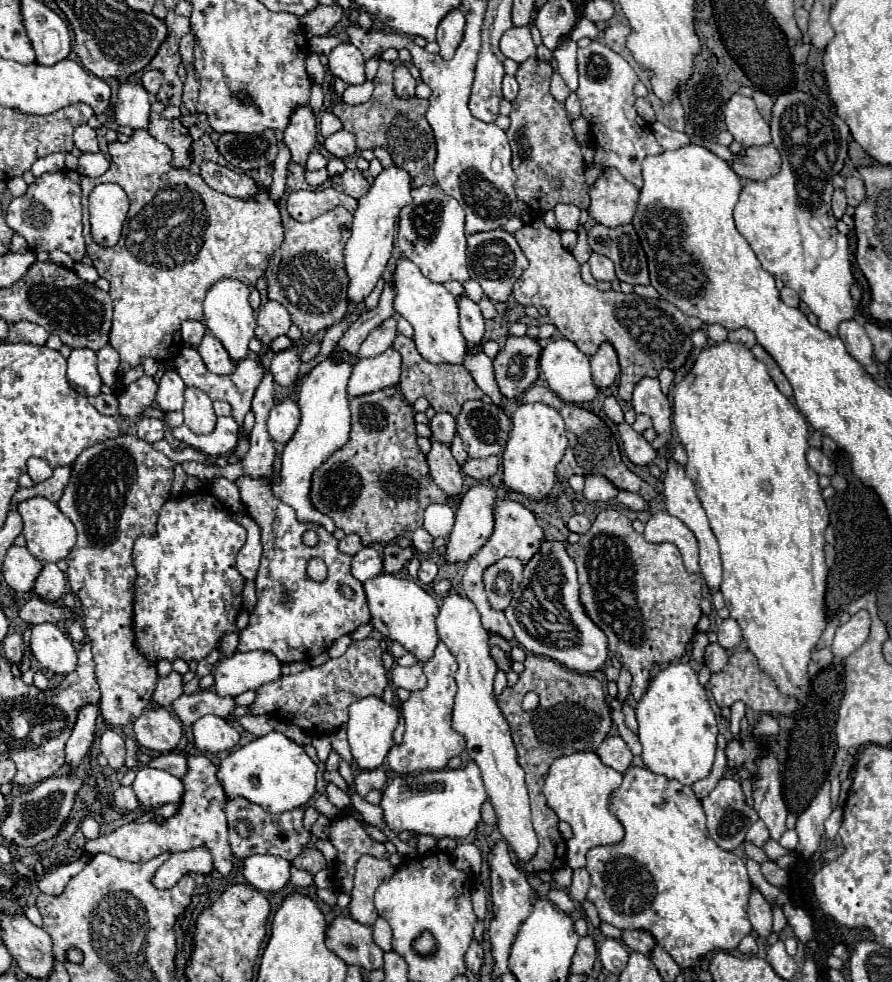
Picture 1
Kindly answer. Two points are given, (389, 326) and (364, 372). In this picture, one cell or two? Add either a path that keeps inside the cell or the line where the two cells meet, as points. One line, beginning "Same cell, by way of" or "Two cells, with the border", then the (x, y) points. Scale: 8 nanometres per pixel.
Two cells, with the border (357, 359), (373, 358), (374, 356), (378, 356), (378, 354), (383, 354), (388, 348), (393, 347)

